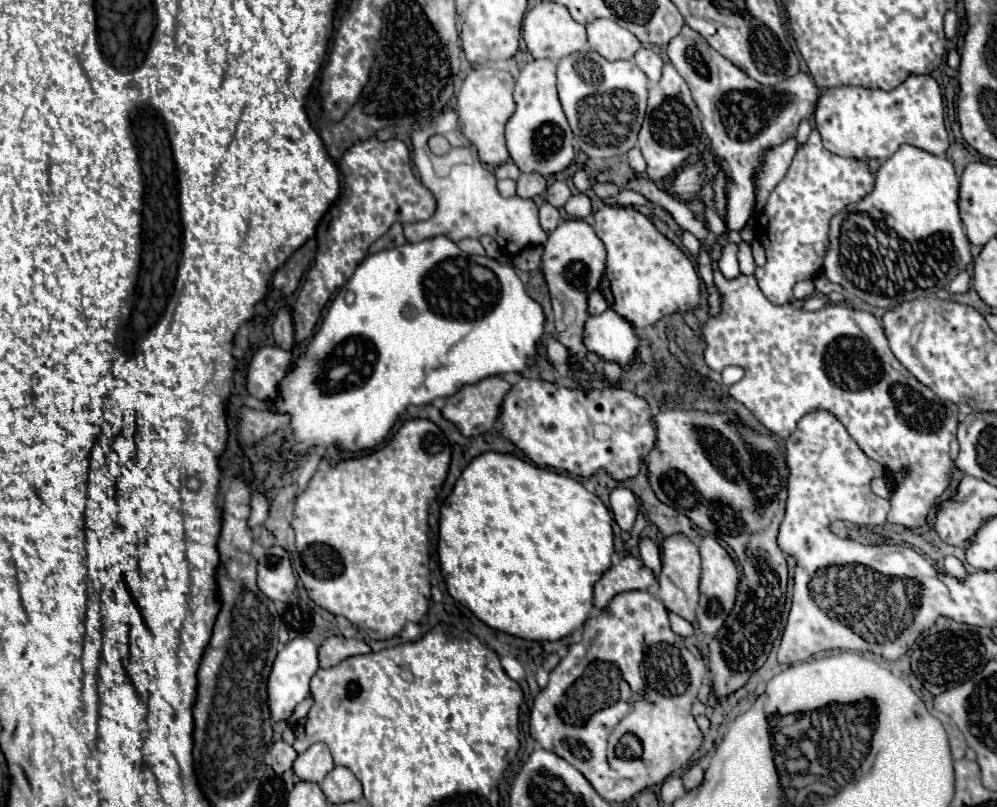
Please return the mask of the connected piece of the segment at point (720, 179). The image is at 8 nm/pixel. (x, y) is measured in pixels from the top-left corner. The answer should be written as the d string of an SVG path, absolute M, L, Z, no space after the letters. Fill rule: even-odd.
M719 171L719 175L715 177L715 205L721 217L725 217L725 175Z

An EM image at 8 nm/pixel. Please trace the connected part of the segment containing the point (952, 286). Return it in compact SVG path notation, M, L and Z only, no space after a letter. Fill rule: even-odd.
M961 271L951 283L949 283L949 293L951 295L963 295L963 293L967 293L969 289L971 289L971 277L969 277L969 273L967 271Z

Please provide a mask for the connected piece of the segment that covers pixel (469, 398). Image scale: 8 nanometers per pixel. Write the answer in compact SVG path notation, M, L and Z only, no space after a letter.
M487 377L479 383L473 383L473 385L465 385L461 387L455 395L447 397L443 409L441 409L441 415L451 421L453 425L457 425L457 429L465 435L465 437L473 437L473 435L481 435L481 433L487 433L491 431L495 425L497 425L497 417L499 417L499 407L501 407L501 401L505 397L505 393L509 391L509 383L503 381L501 377Z

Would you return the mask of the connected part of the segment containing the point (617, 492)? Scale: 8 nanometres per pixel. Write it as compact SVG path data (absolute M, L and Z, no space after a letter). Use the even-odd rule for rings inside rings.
M617 487L611 491L611 509L613 509L613 517L617 521L617 525L623 531L629 531L635 523L637 511L639 511L639 503L637 497L633 495L633 491L629 487Z

